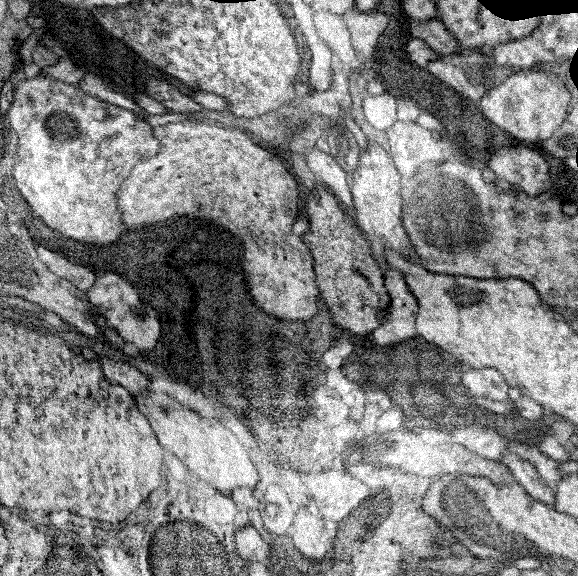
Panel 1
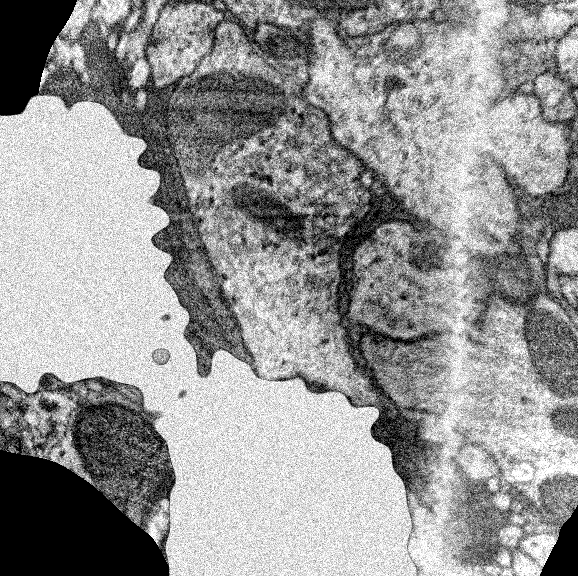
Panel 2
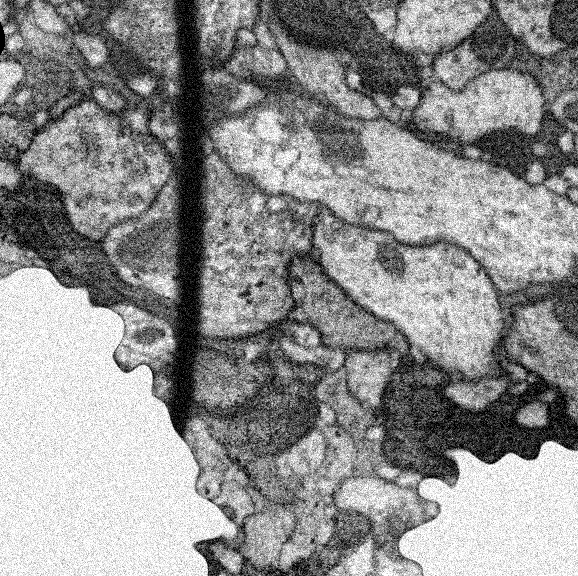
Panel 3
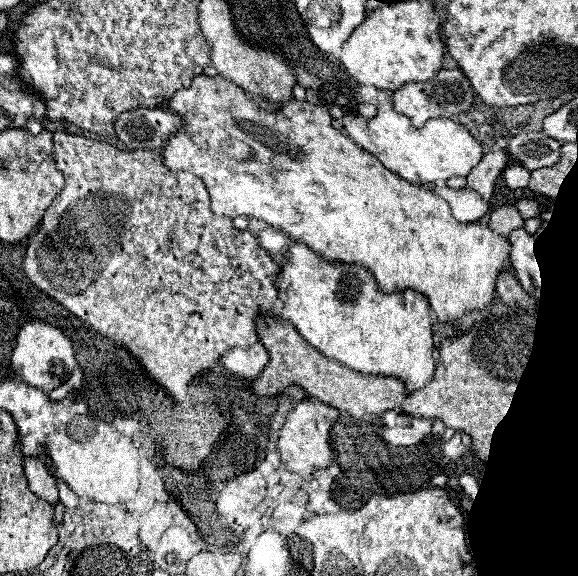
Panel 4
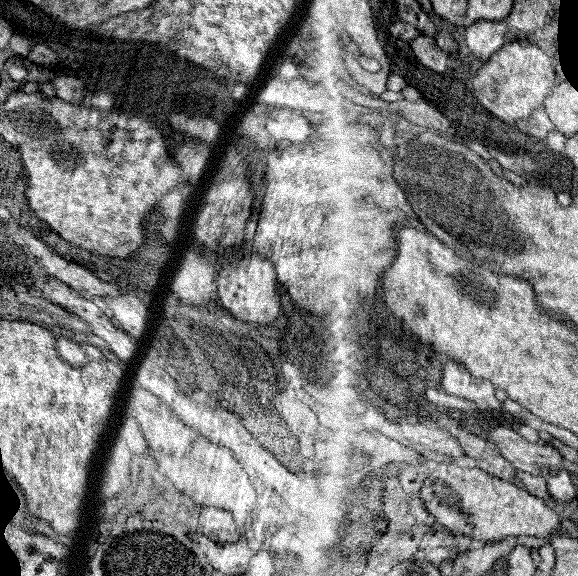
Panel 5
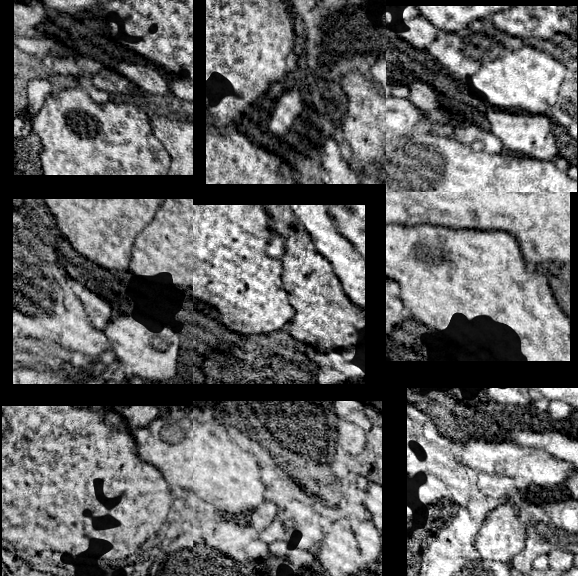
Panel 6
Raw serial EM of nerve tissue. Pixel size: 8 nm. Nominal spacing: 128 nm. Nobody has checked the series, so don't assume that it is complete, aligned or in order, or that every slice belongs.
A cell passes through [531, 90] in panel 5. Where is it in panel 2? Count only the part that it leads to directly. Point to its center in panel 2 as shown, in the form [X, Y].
[535, 155]

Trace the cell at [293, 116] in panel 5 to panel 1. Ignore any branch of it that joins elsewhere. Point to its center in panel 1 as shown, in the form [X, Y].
[324, 167]

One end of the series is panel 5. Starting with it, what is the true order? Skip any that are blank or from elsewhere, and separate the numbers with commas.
5, 1, 6, 3, 4, 2

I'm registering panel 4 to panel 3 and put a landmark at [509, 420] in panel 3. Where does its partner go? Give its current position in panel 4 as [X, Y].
[431, 457]

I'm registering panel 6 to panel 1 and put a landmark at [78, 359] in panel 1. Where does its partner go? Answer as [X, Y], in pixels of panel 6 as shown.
[86, 412]

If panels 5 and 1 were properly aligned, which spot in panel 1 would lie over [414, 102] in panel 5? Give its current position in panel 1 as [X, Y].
[428, 131]

